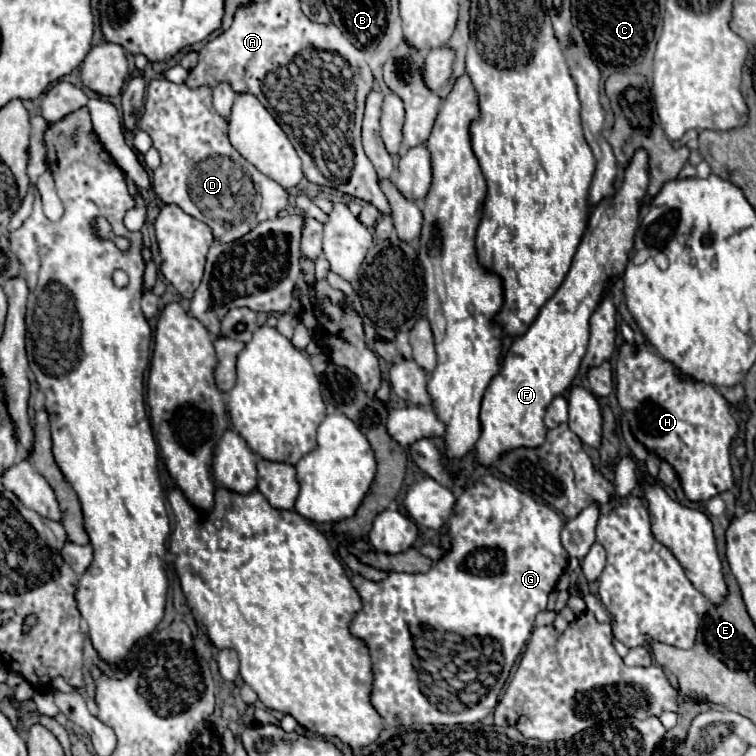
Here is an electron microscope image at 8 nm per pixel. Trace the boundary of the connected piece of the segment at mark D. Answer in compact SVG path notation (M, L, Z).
M166 78L152 80L146 90L144 112L138 126L152 138L152 146L162 158L160 166L152 174L152 188L156 196L164 204L176 204L186 214L208 224L214 232L214 240L234 242L248 234L258 222L276 218L278 212L286 208L288 192L274 180L260 174L252 164L248 164L248 160L240 156L236 148L232 148L228 140L228 122L214 110L210 88L202 86L192 90L186 84L174 84Z

